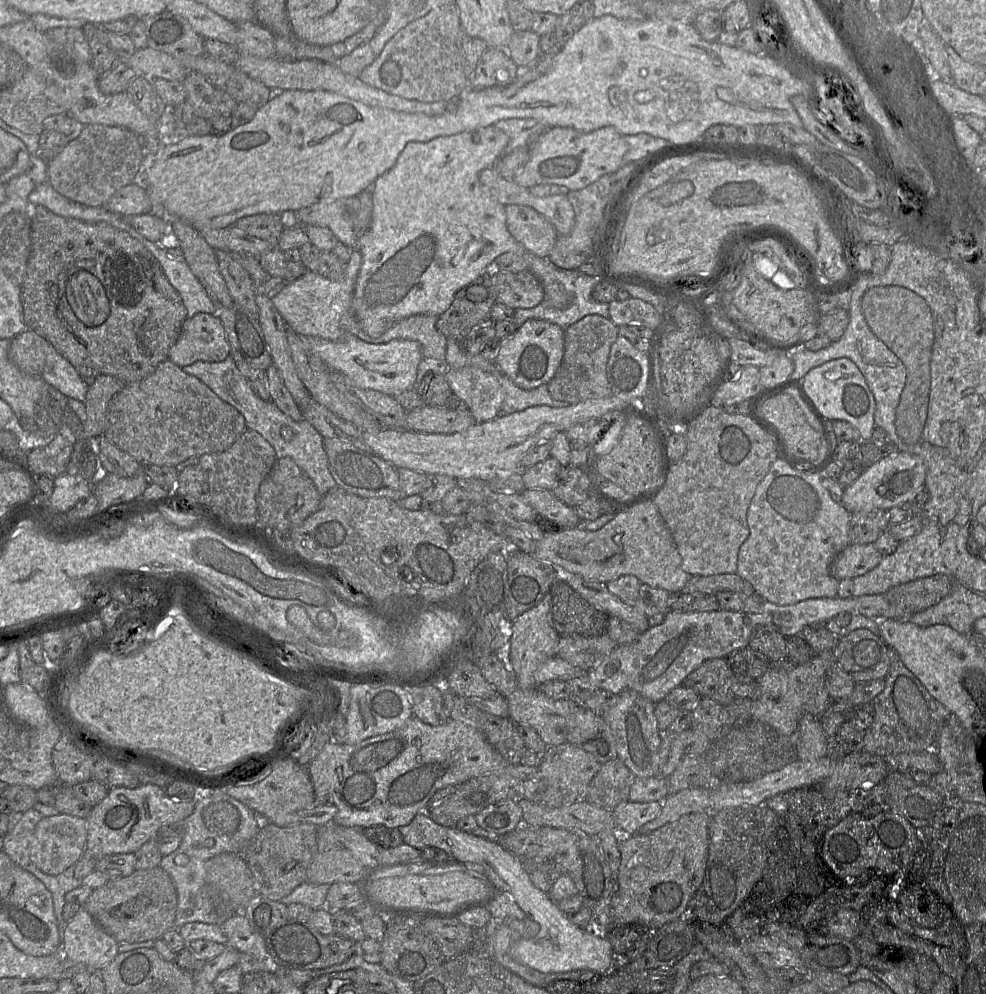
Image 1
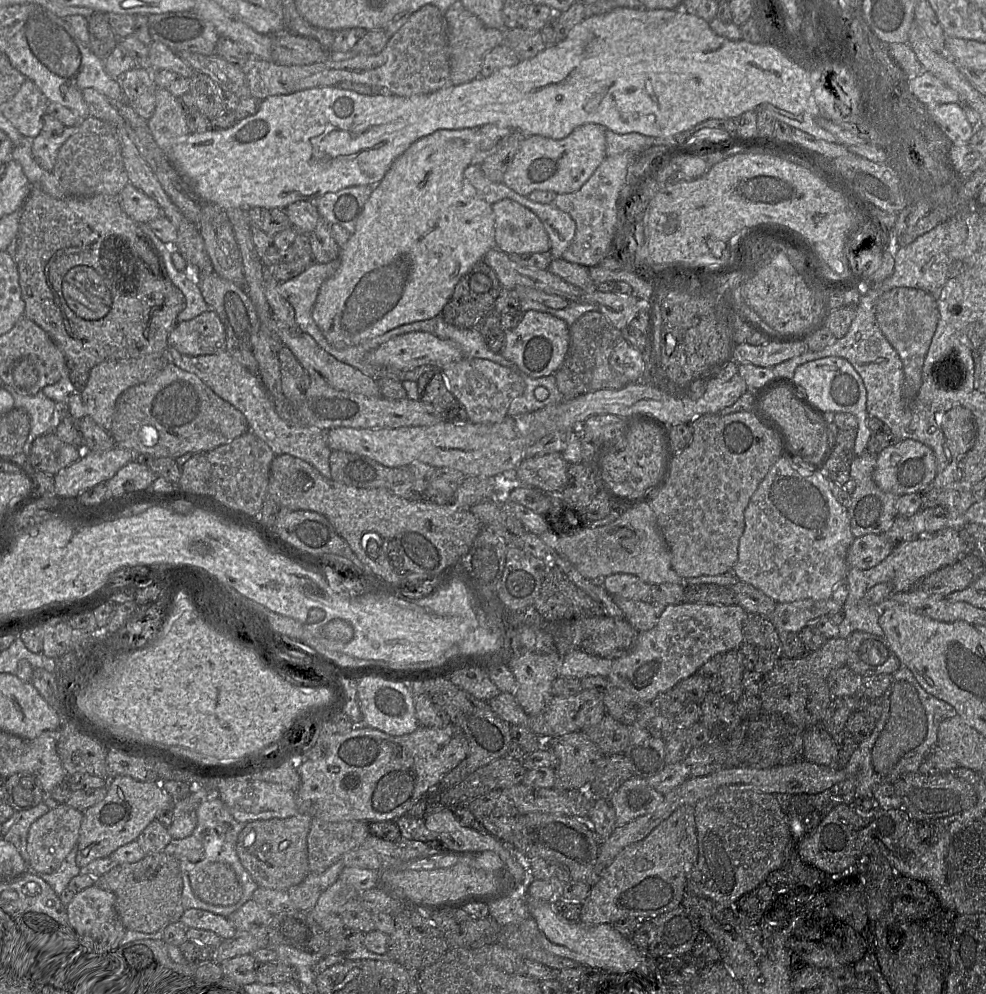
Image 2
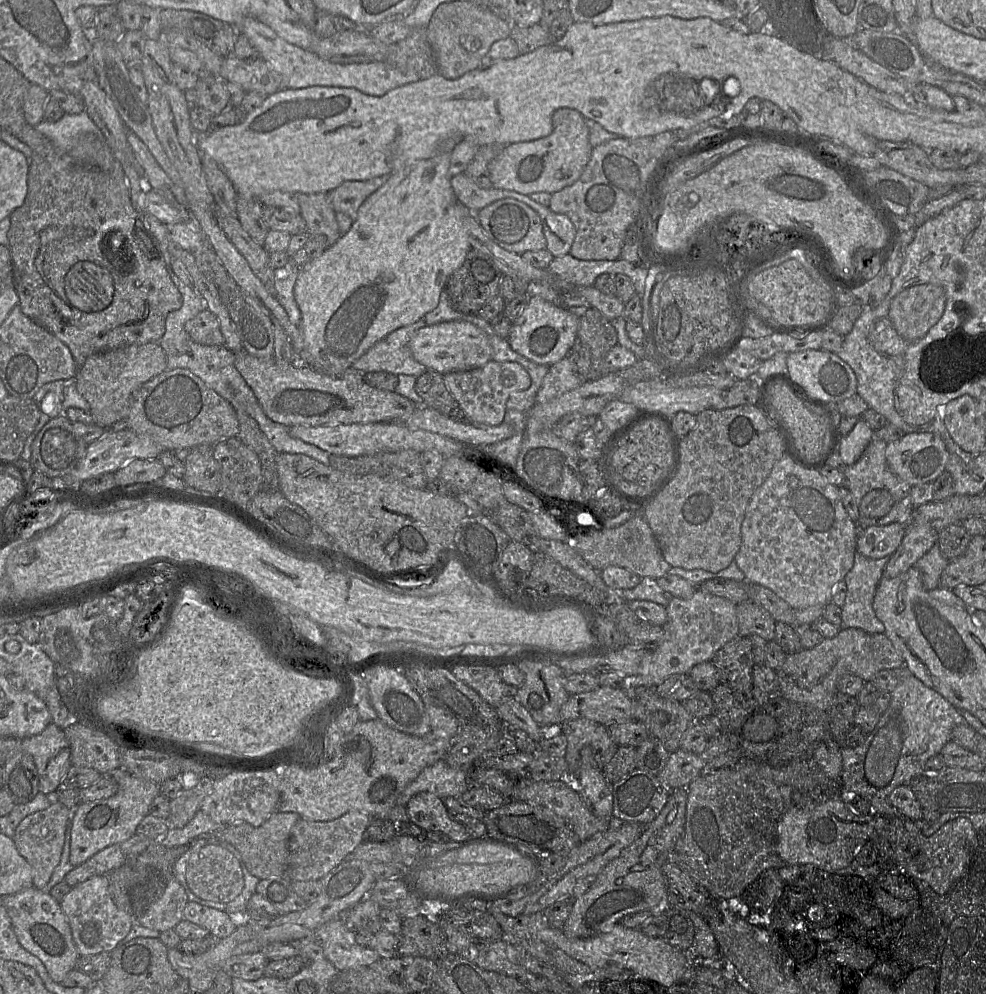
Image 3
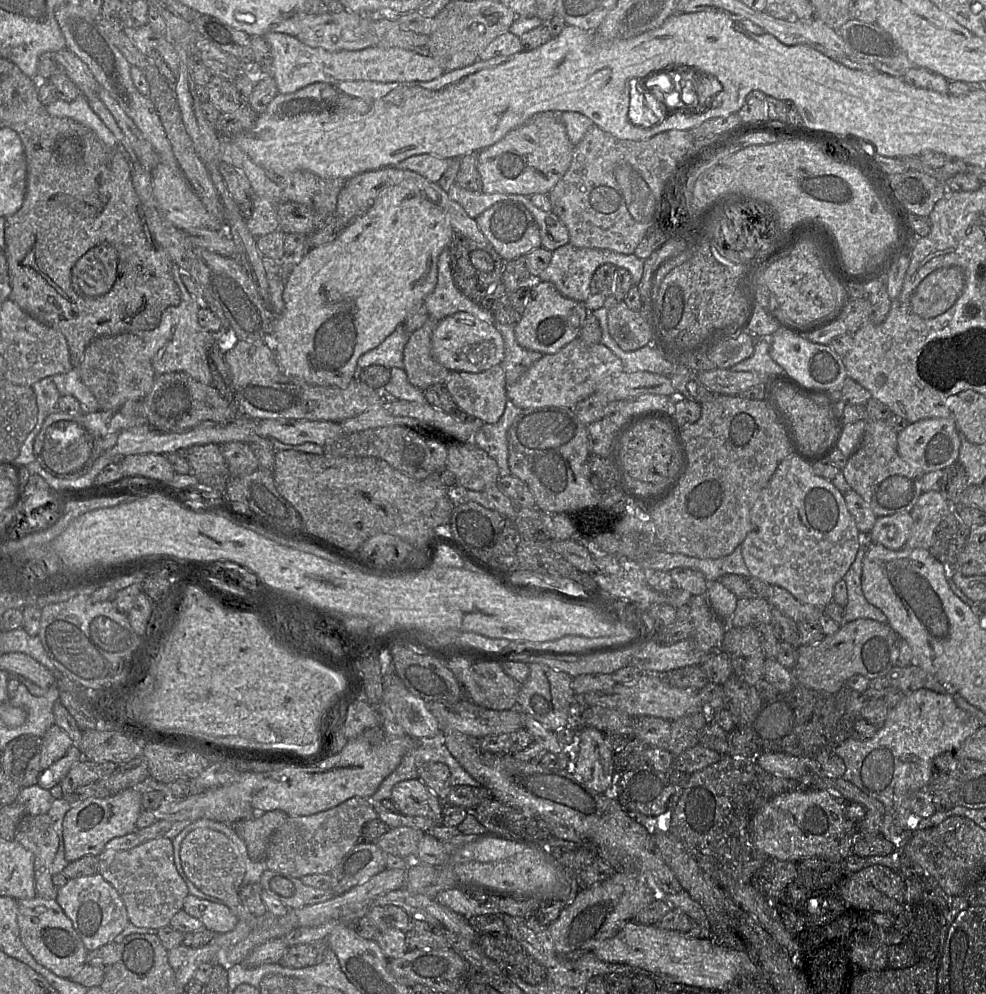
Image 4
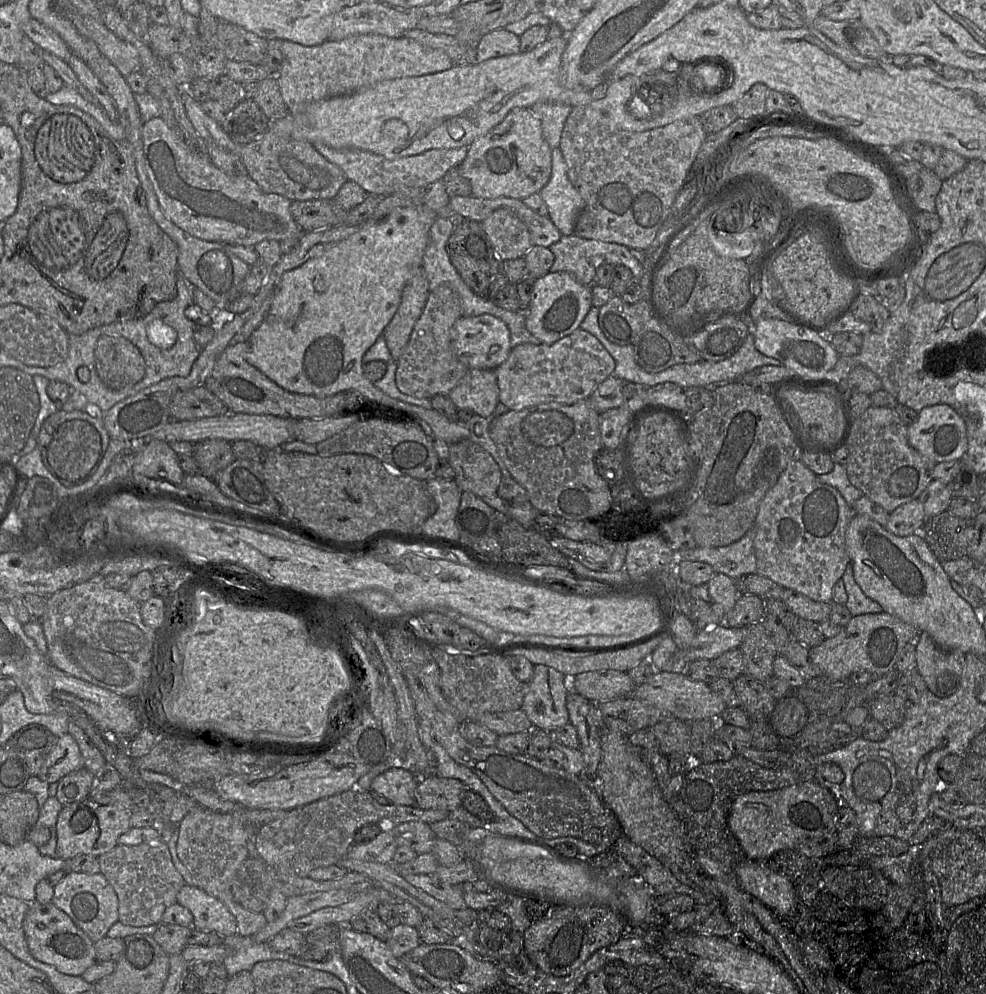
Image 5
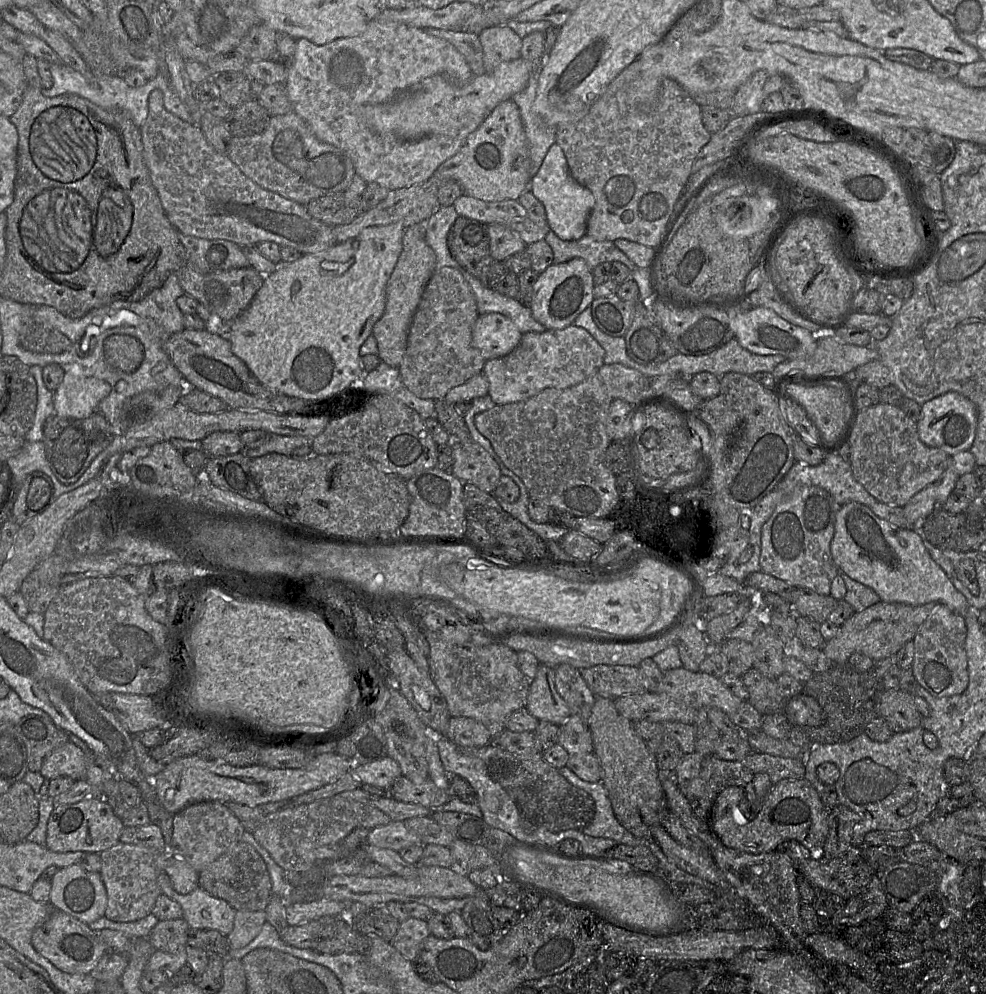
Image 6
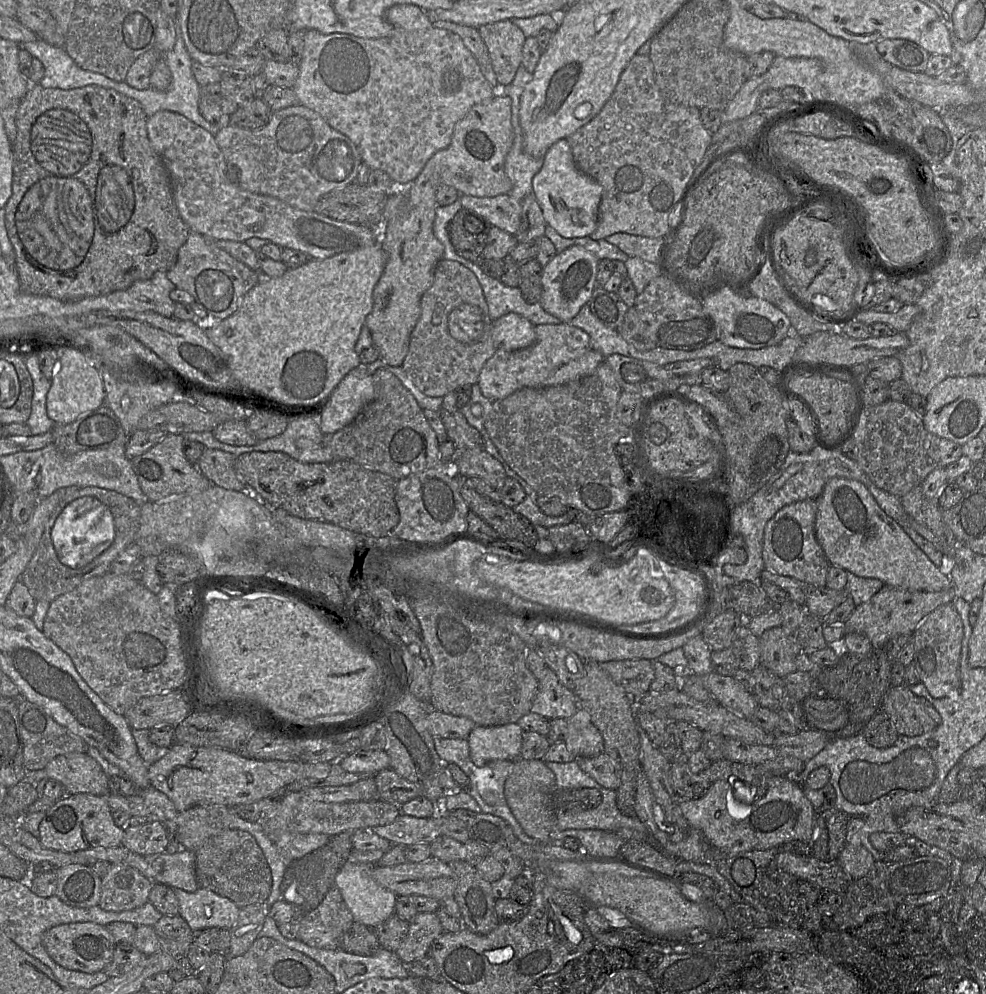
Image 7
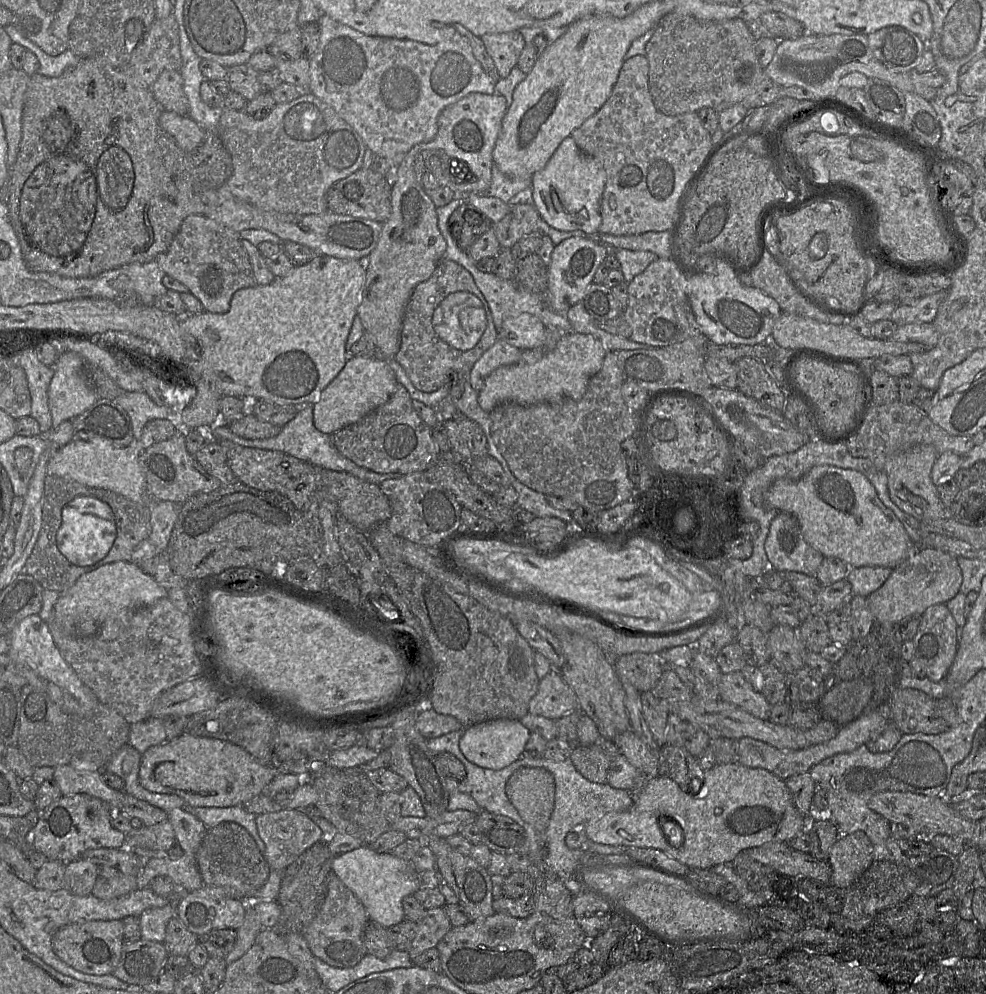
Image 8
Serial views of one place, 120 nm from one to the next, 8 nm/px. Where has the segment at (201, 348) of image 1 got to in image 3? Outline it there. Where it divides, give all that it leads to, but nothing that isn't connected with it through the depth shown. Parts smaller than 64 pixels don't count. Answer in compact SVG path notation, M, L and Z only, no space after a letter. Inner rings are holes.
M208 309L199 312L185 324L185 330L191 339L203 345L224 345L219 320Z

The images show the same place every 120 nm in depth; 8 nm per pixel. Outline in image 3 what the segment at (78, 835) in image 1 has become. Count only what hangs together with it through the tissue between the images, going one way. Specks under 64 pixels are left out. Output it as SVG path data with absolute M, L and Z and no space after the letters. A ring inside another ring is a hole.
M61 802L51 804L47 809L37 811L26 816L16 828L13 840L19 853L27 860L33 870L33 886L46 890L54 869L60 862L65 843L66 826L70 819L72 822L72 811Z

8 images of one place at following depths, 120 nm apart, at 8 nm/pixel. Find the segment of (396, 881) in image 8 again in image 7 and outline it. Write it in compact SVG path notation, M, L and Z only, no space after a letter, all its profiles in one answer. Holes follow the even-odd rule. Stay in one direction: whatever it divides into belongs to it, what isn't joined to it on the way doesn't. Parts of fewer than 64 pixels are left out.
M347 861L335 877L335 886L353 916L354 922L375 928L395 914L397 895L378 885L372 877L376 864L353 863Z

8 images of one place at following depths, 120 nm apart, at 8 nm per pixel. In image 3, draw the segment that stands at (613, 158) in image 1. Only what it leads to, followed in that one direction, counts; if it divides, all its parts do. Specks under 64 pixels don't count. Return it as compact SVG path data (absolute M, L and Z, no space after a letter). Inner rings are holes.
M560 108L553 113L552 123L553 132L549 136L505 145L502 152L490 163L492 187L524 195L536 192L553 194L580 178L593 150L585 117L577 110Z

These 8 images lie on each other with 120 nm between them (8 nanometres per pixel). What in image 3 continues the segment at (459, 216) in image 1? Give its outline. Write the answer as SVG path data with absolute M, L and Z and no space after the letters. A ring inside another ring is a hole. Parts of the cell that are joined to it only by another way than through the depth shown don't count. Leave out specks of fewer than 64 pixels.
M442 152L428 159L417 160L390 174L386 182L361 204L351 229L341 235L333 245L327 247L319 257L299 269L294 285L294 297L301 312L300 329L304 338L304 348L317 361L333 364L335 376L343 375L355 360L388 334L423 319L428 312L432 311L438 305L440 293L449 277L463 264L467 253L472 248L467 228L458 217L457 205L460 202L455 196L451 185L452 176L449 173L451 153Z

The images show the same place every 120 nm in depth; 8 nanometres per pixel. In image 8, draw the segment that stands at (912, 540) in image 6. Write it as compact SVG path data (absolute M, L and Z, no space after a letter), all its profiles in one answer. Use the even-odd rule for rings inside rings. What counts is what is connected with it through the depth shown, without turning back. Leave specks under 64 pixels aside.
M828 465L815 466L798 480L776 480L764 493L764 500L771 508L794 515L805 541L824 557L838 558L850 567L895 569L919 552L919 546L911 540L893 511L881 502L872 483L856 470Z

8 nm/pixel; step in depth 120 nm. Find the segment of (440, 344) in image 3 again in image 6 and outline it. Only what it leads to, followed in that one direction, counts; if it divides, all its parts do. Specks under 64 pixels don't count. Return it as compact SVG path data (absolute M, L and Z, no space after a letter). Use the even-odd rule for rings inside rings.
M497 312L479 315L472 330L472 345L486 360L509 354L521 338L514 322Z

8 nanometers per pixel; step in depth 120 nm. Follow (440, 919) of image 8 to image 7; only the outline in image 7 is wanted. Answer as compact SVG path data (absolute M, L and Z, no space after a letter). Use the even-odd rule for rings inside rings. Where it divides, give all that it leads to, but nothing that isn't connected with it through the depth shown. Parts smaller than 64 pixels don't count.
M417 913L409 921L408 934L395 952L404 964L427 955L432 942L444 932L436 913Z

